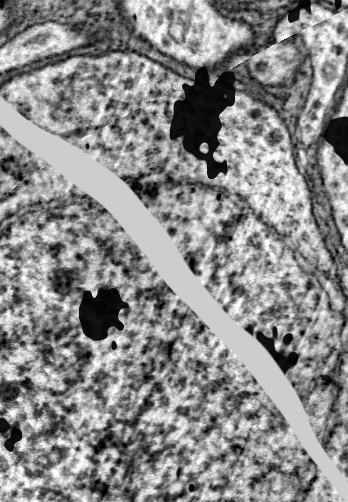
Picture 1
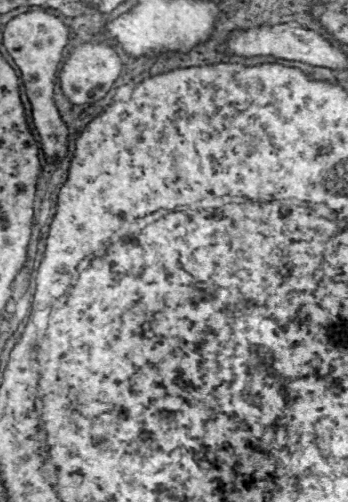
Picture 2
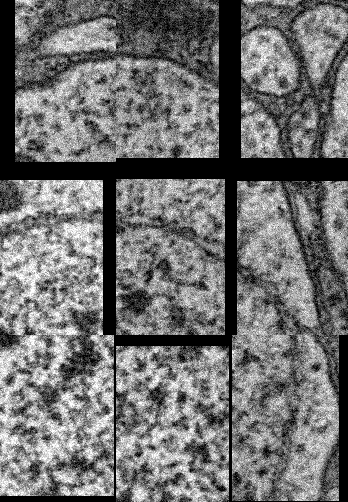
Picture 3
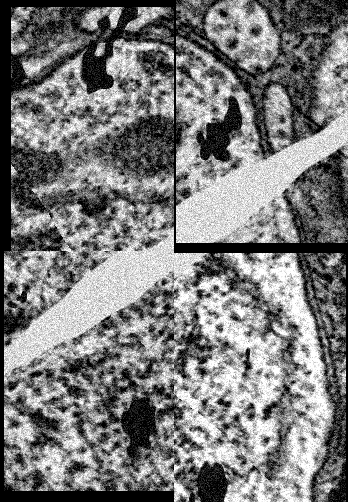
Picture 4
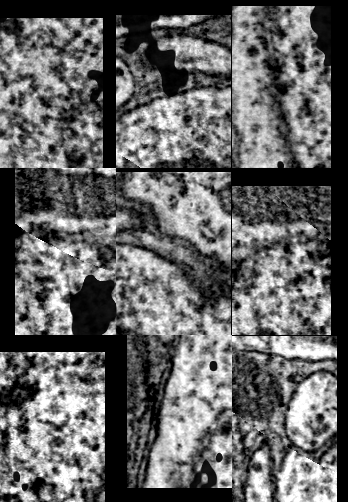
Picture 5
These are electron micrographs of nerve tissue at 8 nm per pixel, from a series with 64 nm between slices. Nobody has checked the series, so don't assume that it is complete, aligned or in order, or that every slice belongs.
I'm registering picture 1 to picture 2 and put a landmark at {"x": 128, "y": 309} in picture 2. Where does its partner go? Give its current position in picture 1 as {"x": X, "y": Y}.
{"x": 240, "y": 292}

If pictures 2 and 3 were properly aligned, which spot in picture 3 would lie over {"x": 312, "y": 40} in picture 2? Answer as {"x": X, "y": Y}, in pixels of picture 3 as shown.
{"x": 49, "y": 34}

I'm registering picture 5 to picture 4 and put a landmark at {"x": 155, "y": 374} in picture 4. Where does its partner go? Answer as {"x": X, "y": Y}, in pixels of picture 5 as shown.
{"x": 72, "y": 32}

